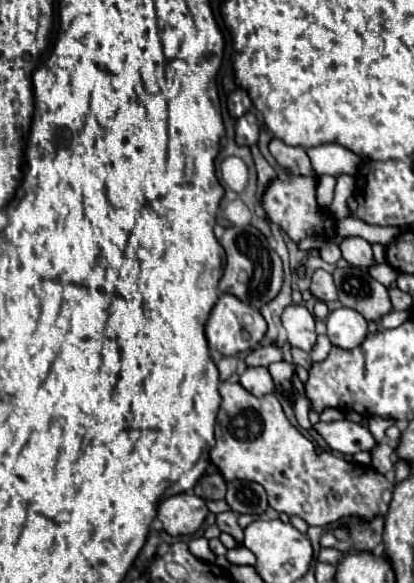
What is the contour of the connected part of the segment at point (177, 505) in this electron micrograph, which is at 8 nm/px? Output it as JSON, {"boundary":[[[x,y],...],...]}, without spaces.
{"boundary":[[[188,493],[172,495],[158,507],[158,519],[162,521],[164,531],[172,537],[194,535],[196,531],[200,531],[206,515],[206,501]]]}

